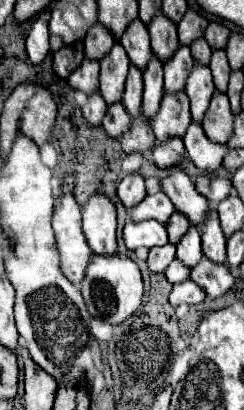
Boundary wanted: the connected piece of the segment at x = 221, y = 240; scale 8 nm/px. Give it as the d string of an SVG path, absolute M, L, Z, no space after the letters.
M214 210L208 212L204 224L200 224L202 234L202 252L210 262L226 264L226 236L218 224L218 214Z

